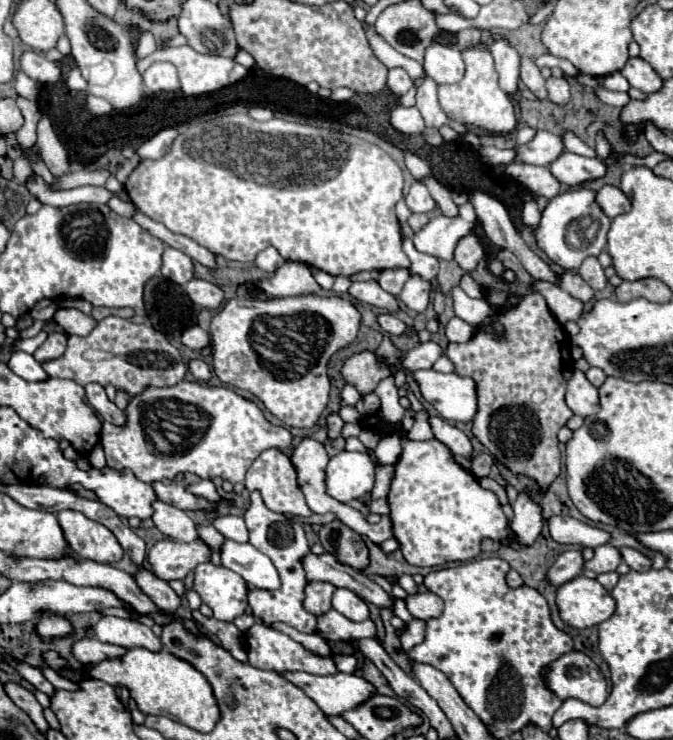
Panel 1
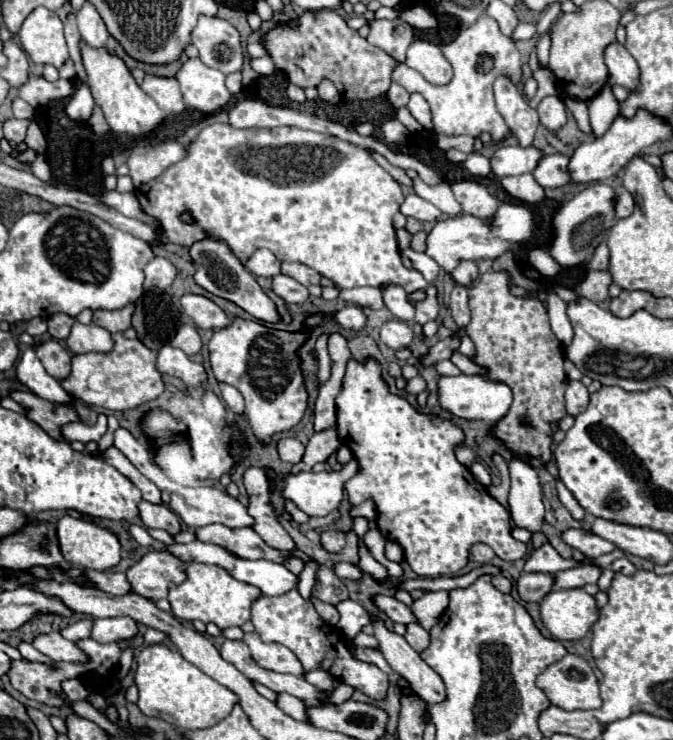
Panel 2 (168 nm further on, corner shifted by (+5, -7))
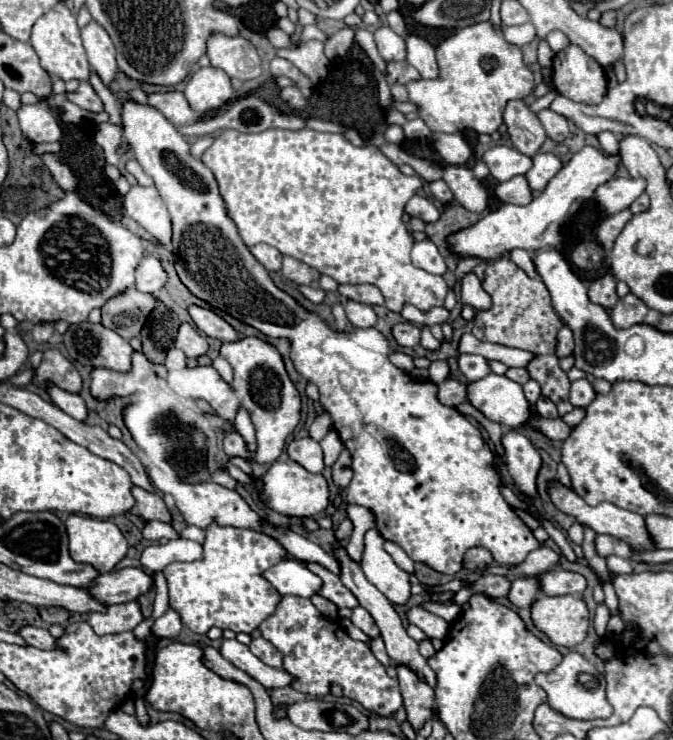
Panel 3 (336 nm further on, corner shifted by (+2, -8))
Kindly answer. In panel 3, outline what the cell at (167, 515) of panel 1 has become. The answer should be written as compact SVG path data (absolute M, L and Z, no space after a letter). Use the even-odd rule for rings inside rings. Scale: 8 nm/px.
M133 487L131 489L133 497L135 497L135 503L137 503L137 509L139 509L139 515L145 519L145 521L153 521L153 519L159 519L159 521L171 521L171 515L161 499L161 495L153 493L153 491L147 491L143 487Z

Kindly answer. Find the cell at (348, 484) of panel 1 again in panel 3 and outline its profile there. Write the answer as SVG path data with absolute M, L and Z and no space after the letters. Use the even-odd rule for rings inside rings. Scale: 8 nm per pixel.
M275 461L261 477L259 501L285 517L313 517L329 507L329 487L323 475L313 475L295 461Z

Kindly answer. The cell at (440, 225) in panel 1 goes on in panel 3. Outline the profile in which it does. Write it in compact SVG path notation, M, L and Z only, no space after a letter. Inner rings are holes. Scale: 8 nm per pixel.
M583 147L571 157L567 165L563 165L563 169L549 181L545 191L537 195L531 203L501 205L499 209L487 213L479 223L451 235L451 251L455 255L491 261L503 257L511 249L535 251L535 247L557 247L563 241L563 227L579 213L581 205L593 197L595 189L615 175L617 163L619 155L605 155L595 147Z

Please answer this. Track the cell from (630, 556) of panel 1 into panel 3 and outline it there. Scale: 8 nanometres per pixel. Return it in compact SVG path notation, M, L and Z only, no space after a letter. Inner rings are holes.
M607 557L607 567L609 571L613 571L615 575L621 575L621 573L631 573L633 567L631 567L631 561L629 559L621 559L621 557Z

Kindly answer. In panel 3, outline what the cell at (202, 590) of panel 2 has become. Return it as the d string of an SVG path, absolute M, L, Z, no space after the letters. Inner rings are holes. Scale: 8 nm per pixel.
M211 523L205 529L203 559L193 563L171 563L163 569L169 583L169 605L193 633L205 635L211 627L251 633L275 613L281 601L281 595L263 577L263 571L285 557L287 549L261 531Z

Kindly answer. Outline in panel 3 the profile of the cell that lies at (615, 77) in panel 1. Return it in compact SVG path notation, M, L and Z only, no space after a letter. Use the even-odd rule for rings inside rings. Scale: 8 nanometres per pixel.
M539 153L535 155L533 159L533 165L531 169L525 173L527 181L529 181L529 187L535 191L535 193L541 193L543 187L557 175L557 171L561 169L561 161L557 155L553 153Z

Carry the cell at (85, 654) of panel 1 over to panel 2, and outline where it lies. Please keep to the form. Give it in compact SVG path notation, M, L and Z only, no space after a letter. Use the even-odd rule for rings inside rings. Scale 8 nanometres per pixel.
M50 632L50 634L40 634L32 642L36 650L42 654L50 656L54 662L74 662L74 664L86 664L88 656L70 640L62 638L60 632Z

